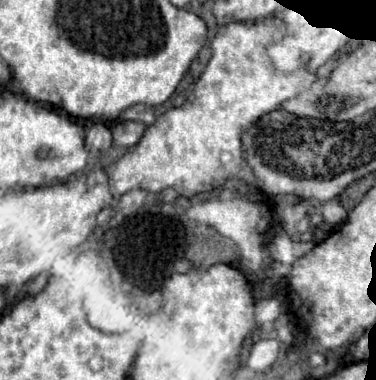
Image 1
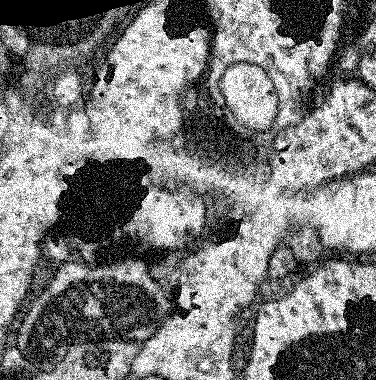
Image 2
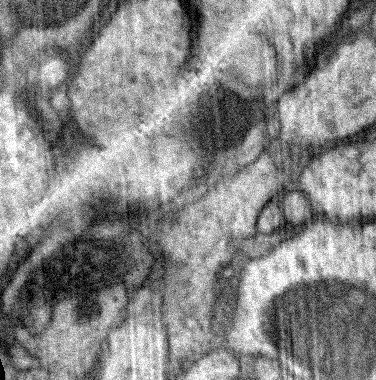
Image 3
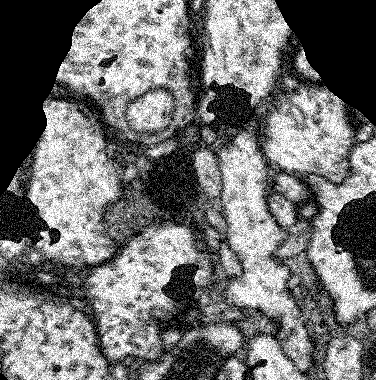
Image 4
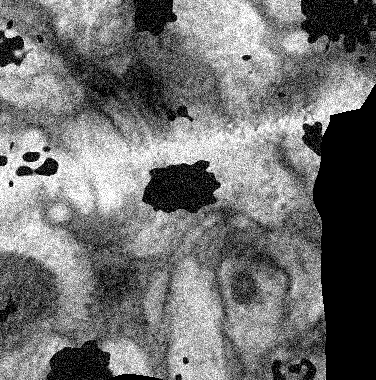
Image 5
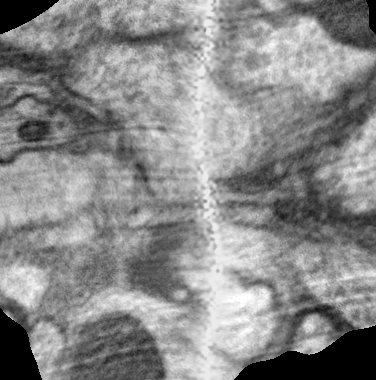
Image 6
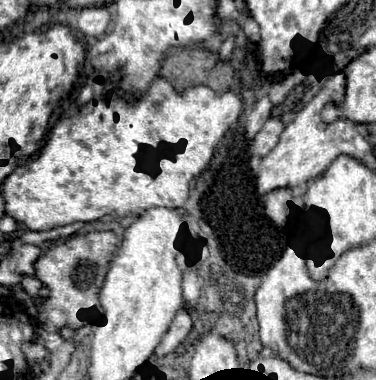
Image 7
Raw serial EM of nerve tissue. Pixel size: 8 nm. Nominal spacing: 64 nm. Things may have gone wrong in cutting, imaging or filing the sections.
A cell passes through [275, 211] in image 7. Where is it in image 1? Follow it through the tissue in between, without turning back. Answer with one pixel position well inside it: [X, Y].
[127, 132]

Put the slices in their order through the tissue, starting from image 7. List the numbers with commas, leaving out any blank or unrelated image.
7, 6, 5, 4, 3, 2, 1

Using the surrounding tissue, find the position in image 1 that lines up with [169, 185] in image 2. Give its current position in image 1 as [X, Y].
[213, 242]

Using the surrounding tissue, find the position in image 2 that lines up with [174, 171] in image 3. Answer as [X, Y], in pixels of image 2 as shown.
[191, 217]

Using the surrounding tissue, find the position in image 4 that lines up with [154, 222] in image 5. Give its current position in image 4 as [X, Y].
[249, 275]

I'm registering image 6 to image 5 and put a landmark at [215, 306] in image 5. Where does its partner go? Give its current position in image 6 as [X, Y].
[27, 158]

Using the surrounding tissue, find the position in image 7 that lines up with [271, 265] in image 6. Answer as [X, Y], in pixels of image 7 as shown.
[323, 141]

